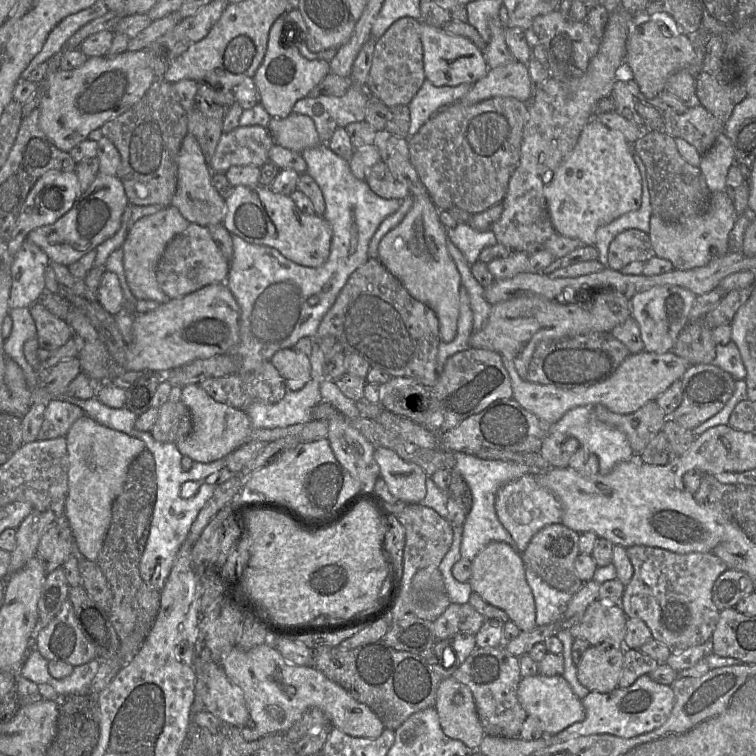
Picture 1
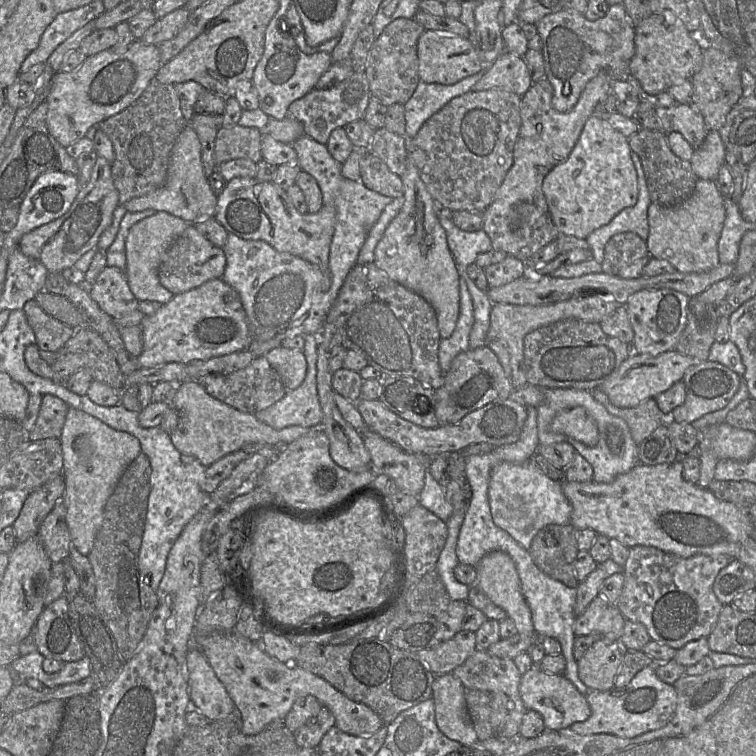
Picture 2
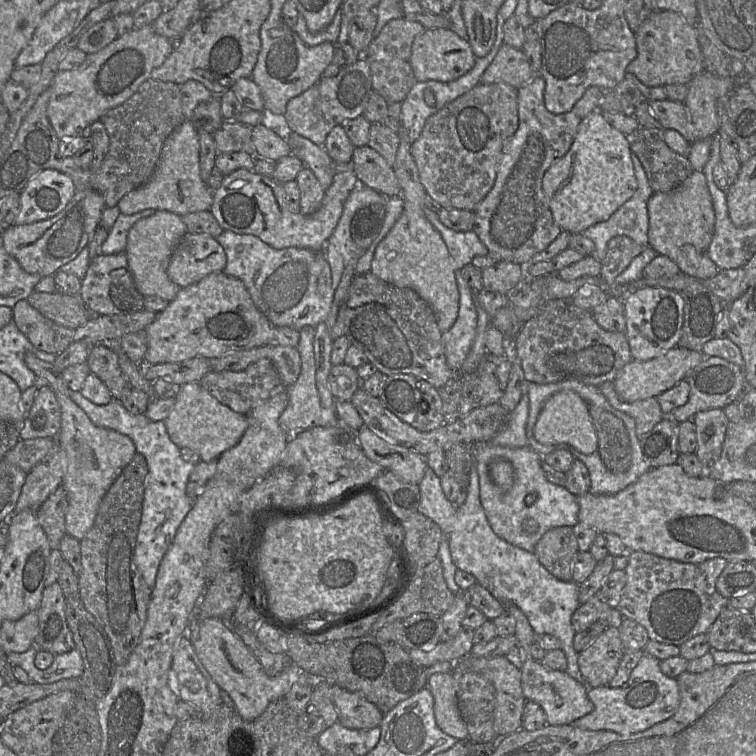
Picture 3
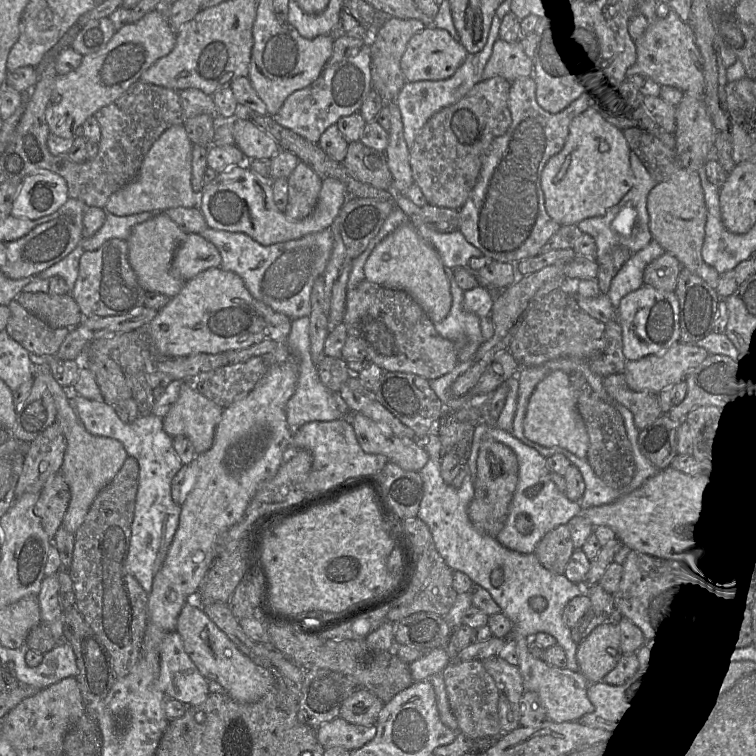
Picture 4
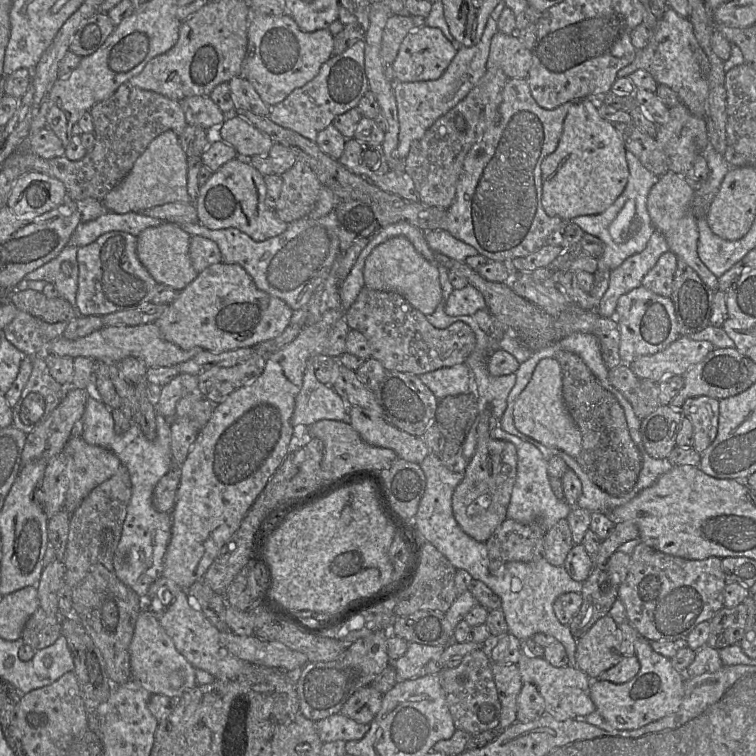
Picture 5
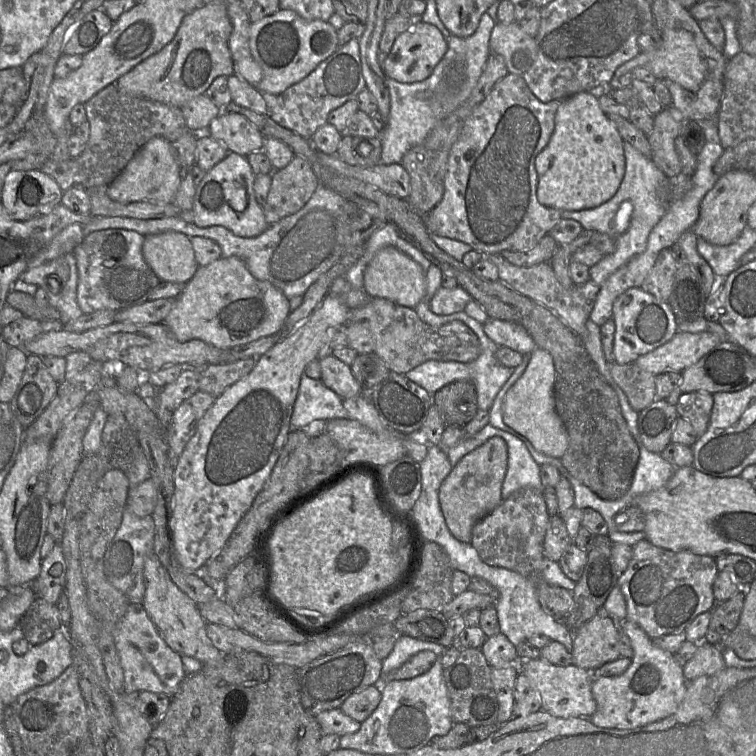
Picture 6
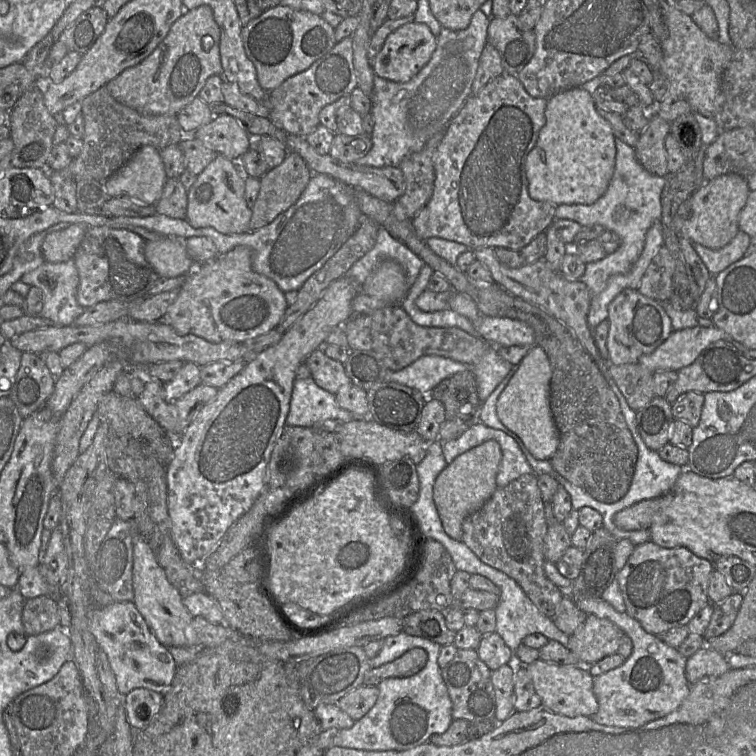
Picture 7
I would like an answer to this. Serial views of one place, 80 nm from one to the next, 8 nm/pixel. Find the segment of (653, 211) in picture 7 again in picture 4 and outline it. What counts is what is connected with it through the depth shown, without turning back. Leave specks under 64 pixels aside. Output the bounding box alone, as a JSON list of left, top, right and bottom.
[577,152,657,264]

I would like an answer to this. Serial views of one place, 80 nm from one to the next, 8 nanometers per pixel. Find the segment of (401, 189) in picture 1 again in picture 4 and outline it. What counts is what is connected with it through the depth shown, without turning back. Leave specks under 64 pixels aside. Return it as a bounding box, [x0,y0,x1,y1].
[342,141,393,190]

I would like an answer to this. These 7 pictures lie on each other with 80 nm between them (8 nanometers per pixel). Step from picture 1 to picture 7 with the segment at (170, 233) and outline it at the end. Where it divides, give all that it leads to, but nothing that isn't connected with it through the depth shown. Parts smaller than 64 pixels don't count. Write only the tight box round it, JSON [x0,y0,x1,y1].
[144,236,196,278]

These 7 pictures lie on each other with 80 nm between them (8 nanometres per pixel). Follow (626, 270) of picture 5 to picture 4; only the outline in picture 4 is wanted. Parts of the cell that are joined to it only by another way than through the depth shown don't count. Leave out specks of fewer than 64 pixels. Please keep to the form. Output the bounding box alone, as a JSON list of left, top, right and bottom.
[607,240,666,309]

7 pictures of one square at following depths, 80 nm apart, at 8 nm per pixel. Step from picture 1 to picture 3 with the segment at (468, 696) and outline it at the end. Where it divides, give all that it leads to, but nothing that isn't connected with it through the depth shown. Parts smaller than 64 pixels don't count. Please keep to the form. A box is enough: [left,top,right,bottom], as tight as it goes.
[426,673,468,738]

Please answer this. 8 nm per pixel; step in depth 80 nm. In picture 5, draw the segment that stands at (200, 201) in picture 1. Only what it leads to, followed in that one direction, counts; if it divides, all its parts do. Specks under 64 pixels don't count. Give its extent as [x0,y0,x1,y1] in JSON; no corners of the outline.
[102,130,192,212]

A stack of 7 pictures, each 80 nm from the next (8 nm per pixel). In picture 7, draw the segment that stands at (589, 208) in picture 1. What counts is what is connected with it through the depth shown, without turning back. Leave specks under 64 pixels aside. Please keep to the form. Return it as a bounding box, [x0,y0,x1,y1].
[525,87,615,205]

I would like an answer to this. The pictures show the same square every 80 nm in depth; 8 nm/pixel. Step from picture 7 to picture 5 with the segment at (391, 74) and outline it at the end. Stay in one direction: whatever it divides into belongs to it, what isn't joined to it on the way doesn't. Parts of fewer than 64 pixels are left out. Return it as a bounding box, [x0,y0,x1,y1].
[393,25,457,82]

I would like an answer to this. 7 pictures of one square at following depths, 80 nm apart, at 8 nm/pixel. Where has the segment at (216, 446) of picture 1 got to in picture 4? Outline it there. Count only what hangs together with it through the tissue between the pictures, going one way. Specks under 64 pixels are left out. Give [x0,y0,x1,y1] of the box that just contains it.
[162,382,223,454]

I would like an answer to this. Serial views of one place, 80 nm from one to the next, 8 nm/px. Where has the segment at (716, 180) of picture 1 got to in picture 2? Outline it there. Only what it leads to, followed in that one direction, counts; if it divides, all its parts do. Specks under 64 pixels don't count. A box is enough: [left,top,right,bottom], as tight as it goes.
[692,131,725,181]

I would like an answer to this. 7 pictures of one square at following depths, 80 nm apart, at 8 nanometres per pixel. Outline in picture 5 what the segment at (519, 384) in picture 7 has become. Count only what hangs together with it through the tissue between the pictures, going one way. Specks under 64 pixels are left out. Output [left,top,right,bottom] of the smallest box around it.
[513,358,582,458]

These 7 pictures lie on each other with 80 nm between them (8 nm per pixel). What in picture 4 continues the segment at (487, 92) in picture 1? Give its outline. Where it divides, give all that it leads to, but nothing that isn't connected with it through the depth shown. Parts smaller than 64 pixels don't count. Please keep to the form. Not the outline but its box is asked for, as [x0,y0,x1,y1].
[482,38,533,82]

